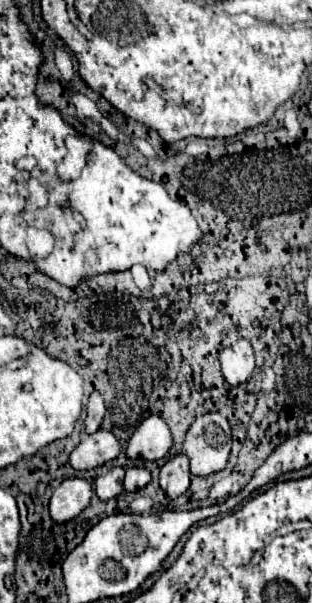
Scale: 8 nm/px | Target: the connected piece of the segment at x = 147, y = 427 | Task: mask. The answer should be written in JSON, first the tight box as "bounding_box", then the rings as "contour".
{"bounding_box":[126,416,172,462],"contour":[[[150,416],[142,420],[142,424],[132,434],[126,446],[126,456],[132,460],[142,458],[152,462],[164,458],[170,448],[172,448],[172,436],[168,424],[164,424],[160,416]]]}

